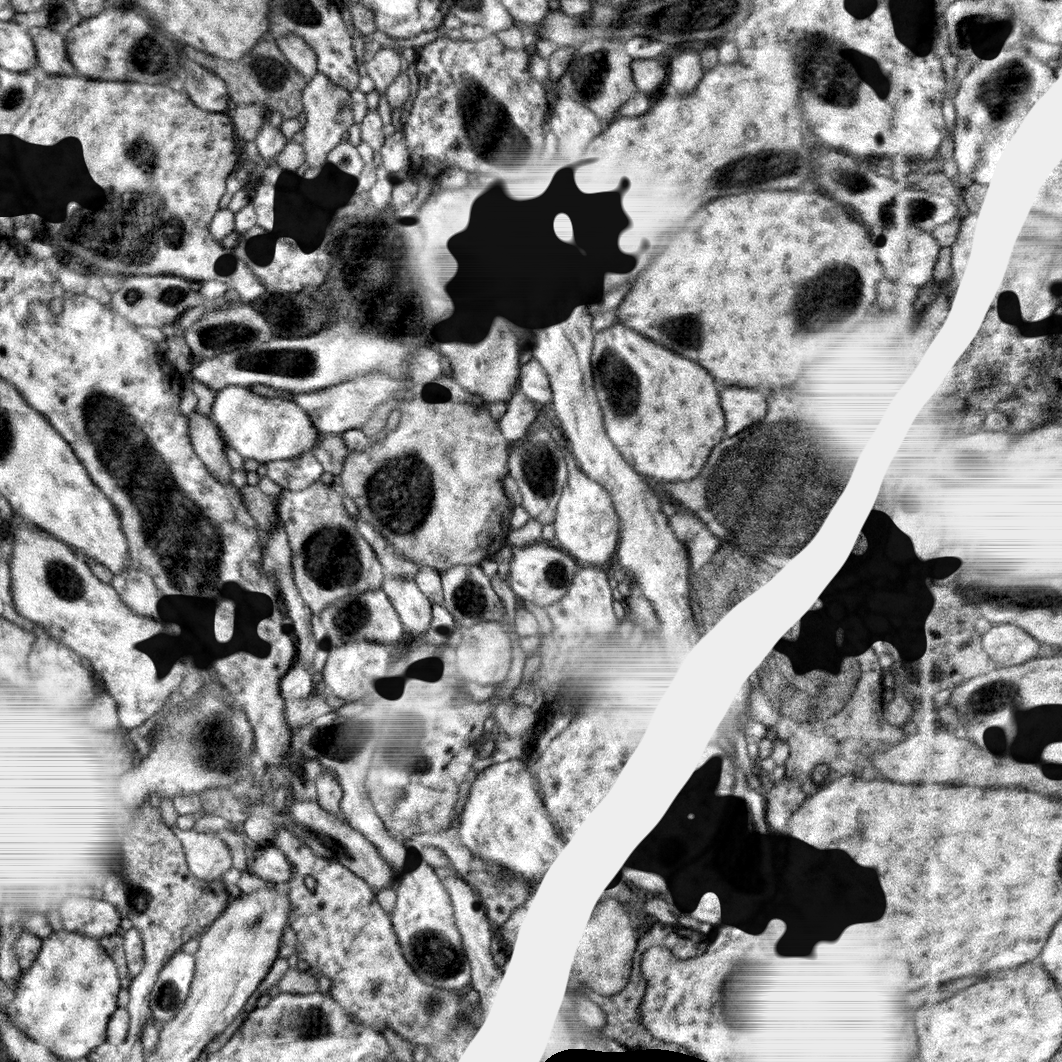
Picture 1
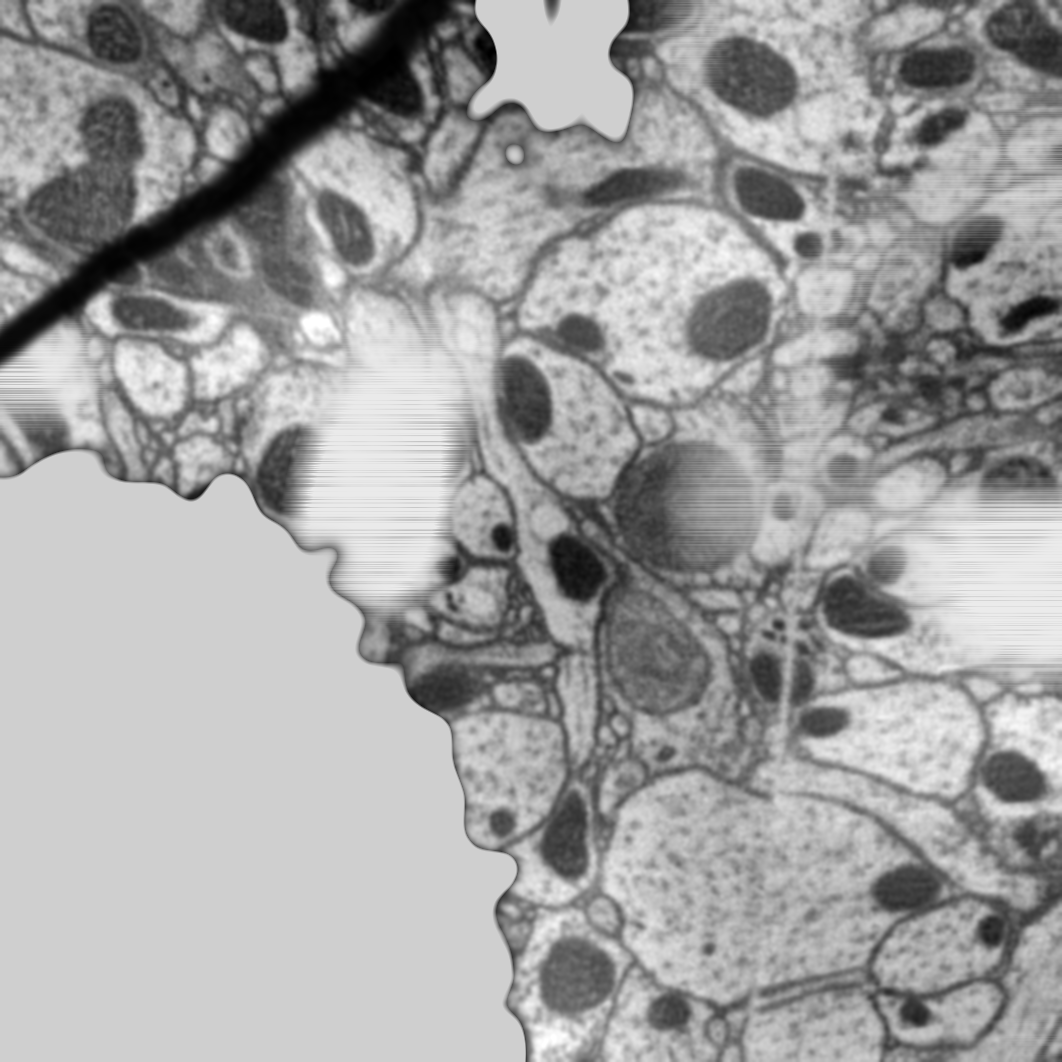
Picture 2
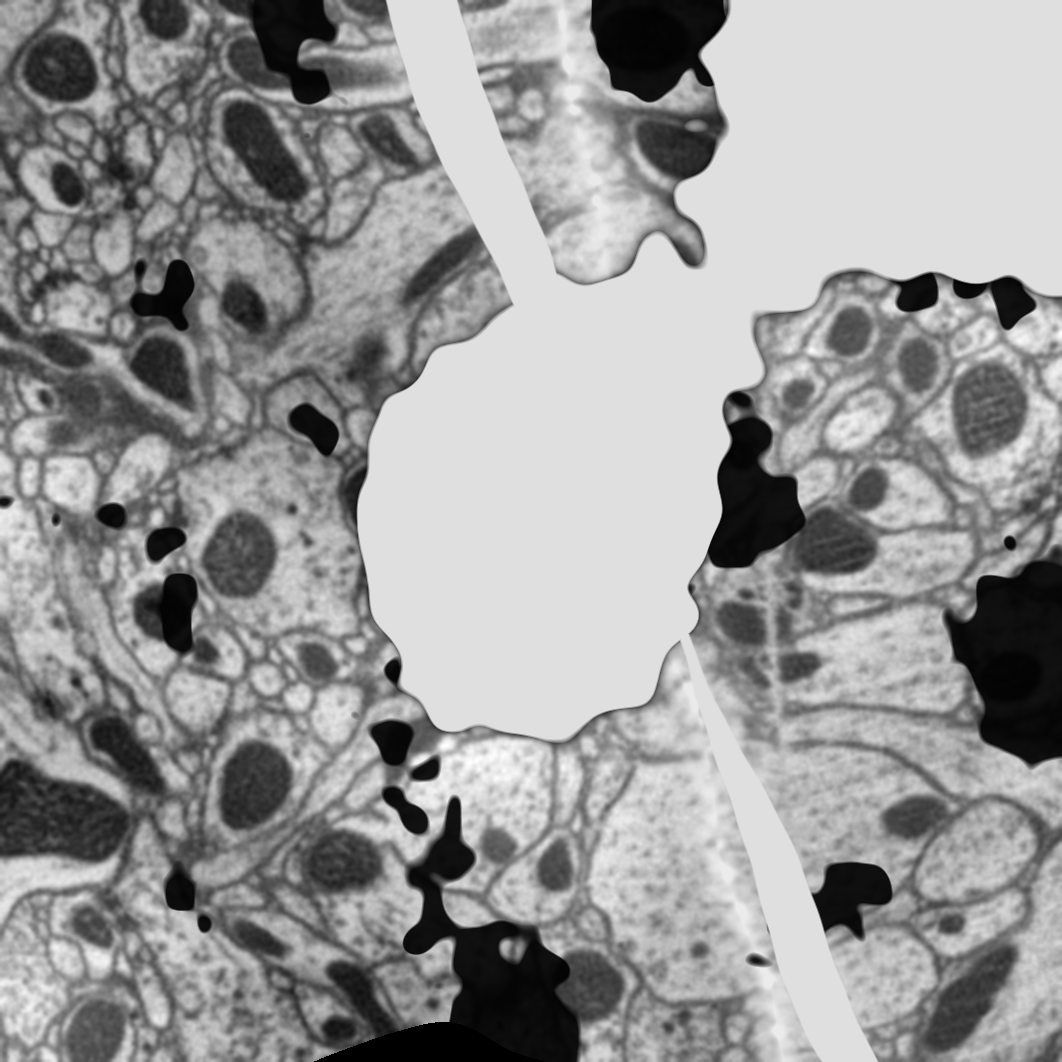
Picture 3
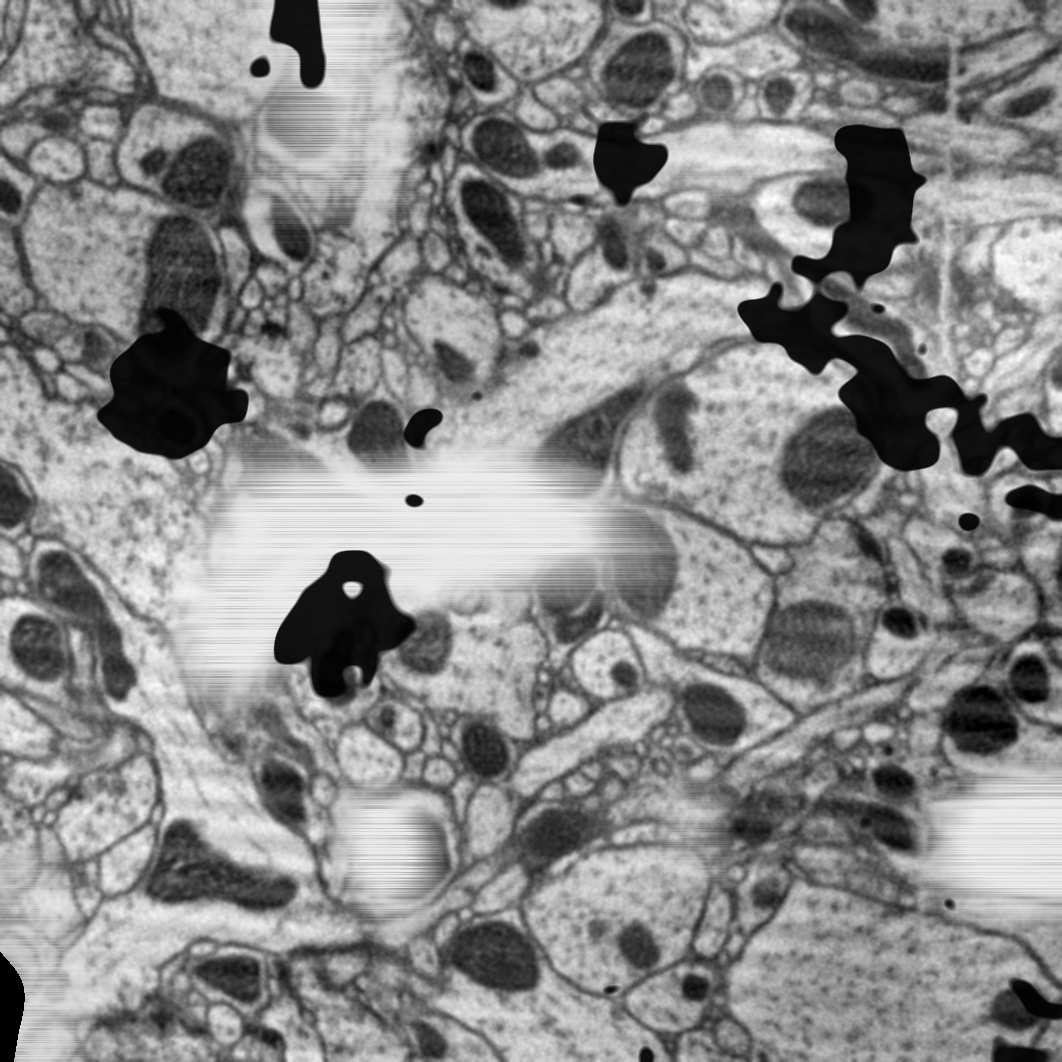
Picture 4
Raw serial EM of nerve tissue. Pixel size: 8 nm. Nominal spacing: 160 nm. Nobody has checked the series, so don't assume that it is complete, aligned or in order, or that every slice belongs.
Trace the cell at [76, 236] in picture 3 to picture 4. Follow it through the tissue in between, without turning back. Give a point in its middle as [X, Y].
[302, 329]

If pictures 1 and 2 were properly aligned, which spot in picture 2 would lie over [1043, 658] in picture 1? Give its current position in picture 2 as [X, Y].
[907, 684]

